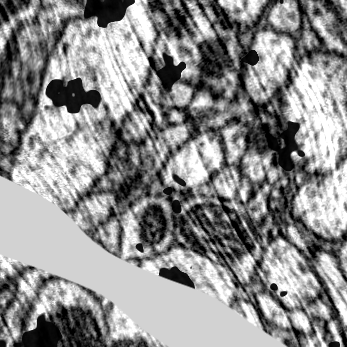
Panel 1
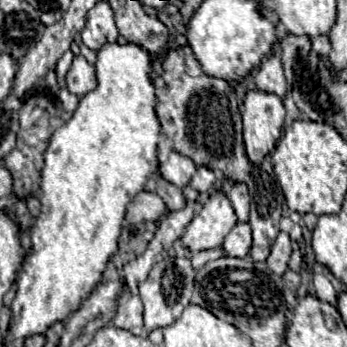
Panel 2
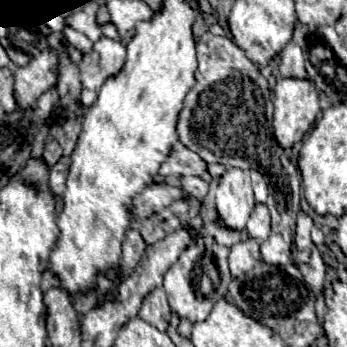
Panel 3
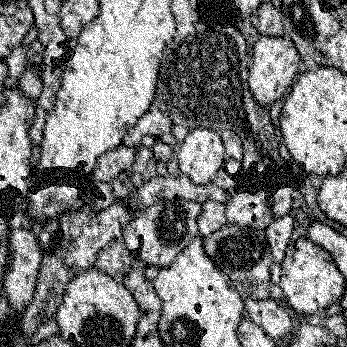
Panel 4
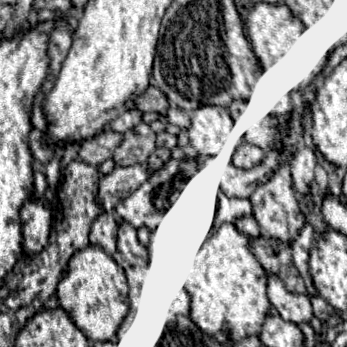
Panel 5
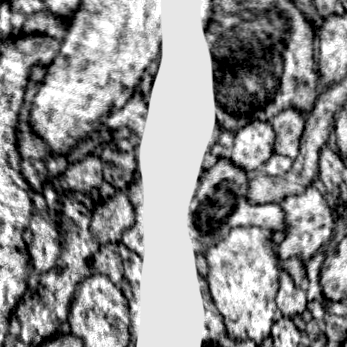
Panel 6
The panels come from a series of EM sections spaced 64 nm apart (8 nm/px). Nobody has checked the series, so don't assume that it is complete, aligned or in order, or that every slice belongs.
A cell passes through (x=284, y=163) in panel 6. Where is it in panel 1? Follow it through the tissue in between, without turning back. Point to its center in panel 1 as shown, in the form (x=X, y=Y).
(x=225, y=183)

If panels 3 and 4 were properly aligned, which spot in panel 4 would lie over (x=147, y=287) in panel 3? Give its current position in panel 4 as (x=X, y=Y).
(x=107, y=241)

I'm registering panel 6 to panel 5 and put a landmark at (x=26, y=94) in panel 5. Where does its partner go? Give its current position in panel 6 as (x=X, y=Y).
(x=4, y=121)

